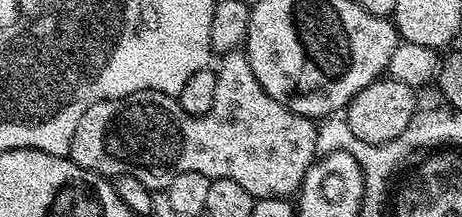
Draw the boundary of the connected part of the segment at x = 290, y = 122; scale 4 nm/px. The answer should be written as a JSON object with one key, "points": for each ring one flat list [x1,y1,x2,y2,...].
{"points":[[244,50,226,51,220,59,221,67,216,68,215,101,205,114,189,115,174,96,155,89,104,99,83,113,69,146,68,158,88,171,97,171,106,177,139,177,139,181,143,181,143,185,147,185,154,193,169,187,179,173,203,173,211,180,239,181,239,185,243,185,243,189,247,189,254,200,283,199,300,191,307,169,319,155,318,124,305,115,279,105,275,97,268,95,251,69,249,56]]}

